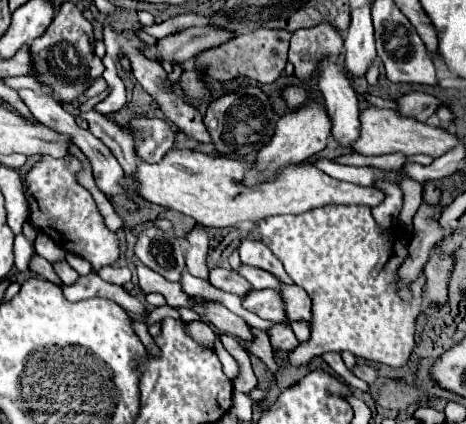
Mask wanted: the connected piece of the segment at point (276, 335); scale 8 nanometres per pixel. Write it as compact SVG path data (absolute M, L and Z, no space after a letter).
M274 325L274 327L268 329L266 333L268 333L268 339L270 339L270 345L272 345L276 351L288 353L288 351L292 351L292 349L298 345L298 339L294 337L294 333L292 333L290 327Z

